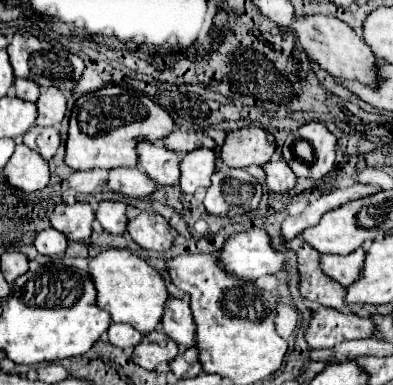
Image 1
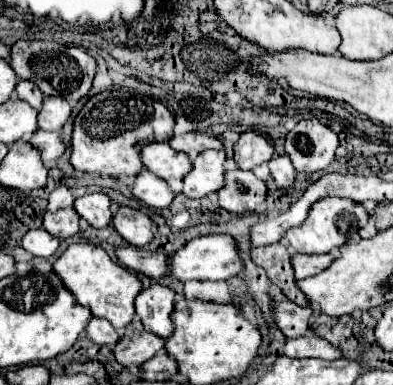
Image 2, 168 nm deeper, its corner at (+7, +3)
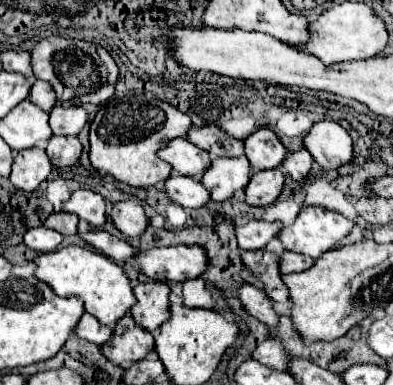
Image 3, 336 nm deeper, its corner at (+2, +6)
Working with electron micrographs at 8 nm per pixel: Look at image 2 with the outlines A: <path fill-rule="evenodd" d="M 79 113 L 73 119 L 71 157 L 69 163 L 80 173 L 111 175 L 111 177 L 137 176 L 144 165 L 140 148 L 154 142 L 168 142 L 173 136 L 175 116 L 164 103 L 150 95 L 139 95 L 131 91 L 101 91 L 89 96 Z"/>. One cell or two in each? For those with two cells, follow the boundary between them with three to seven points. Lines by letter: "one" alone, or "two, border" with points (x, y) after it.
A: one

